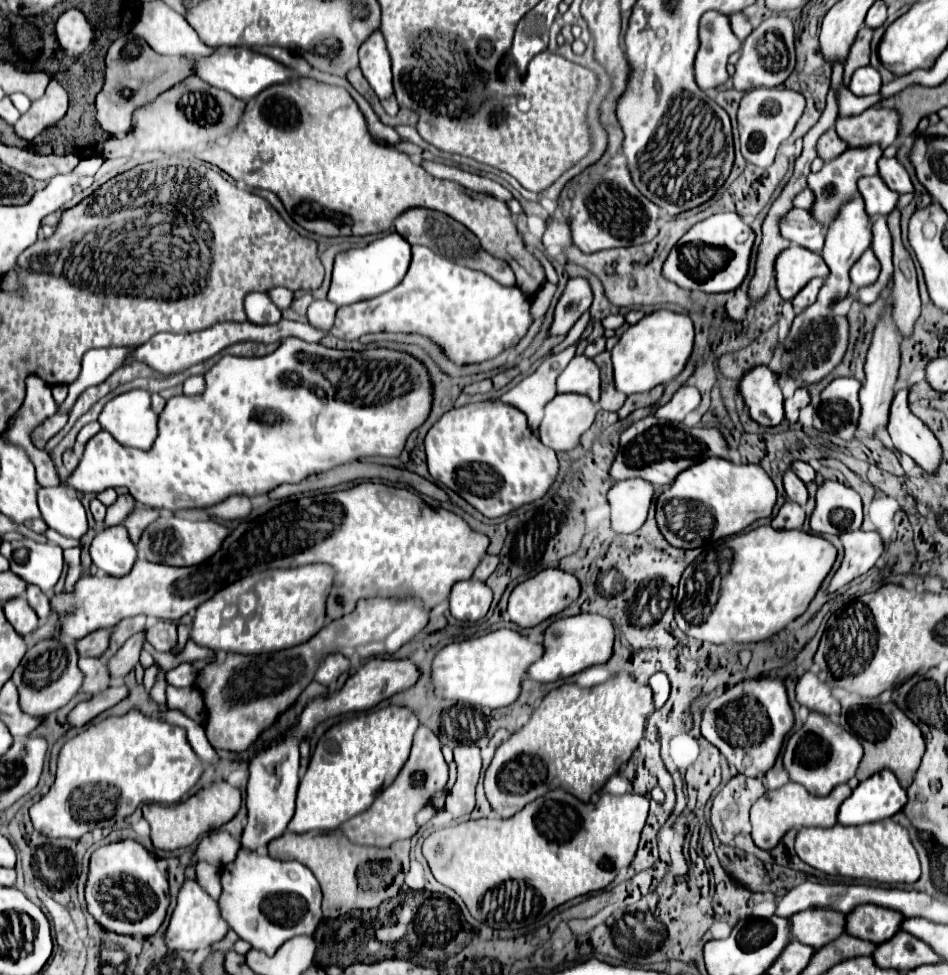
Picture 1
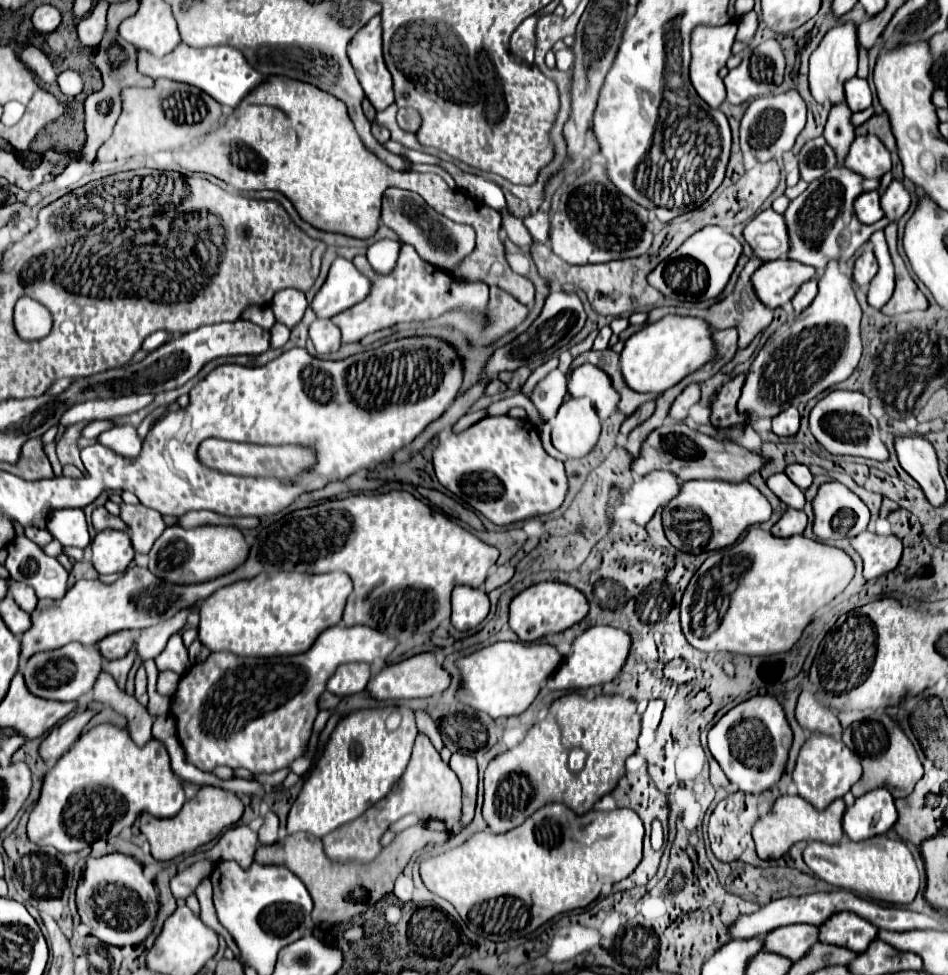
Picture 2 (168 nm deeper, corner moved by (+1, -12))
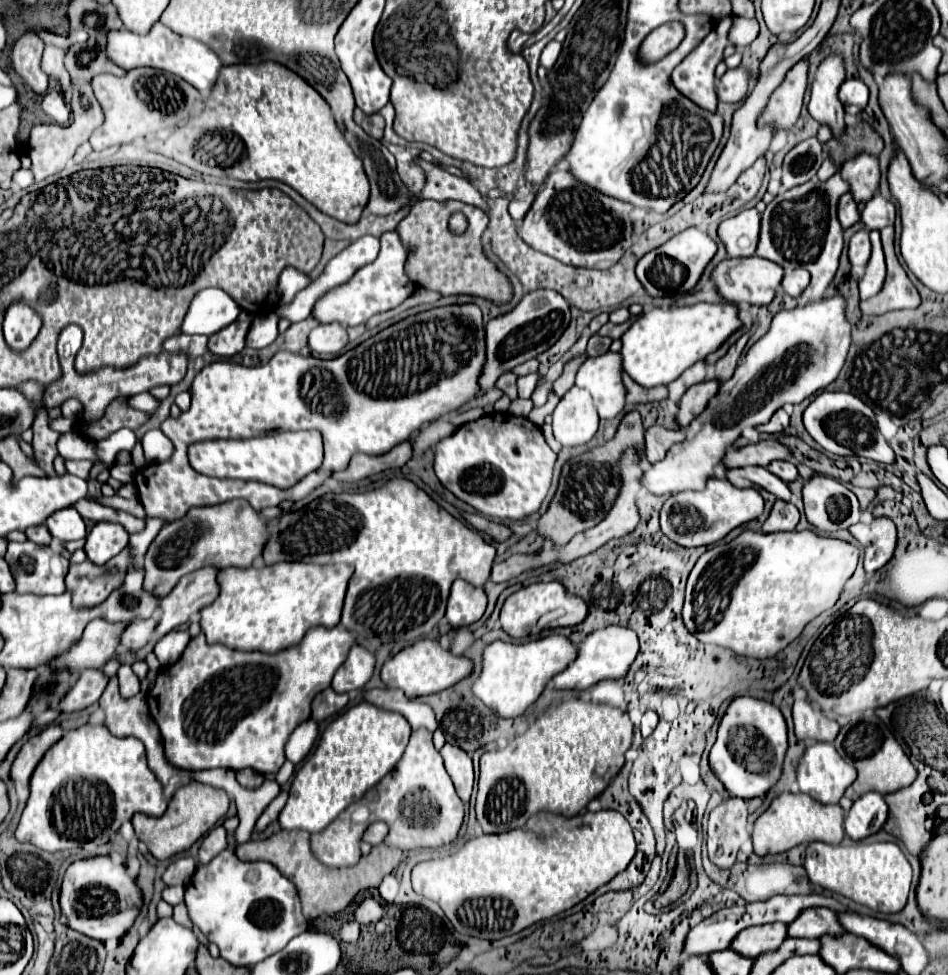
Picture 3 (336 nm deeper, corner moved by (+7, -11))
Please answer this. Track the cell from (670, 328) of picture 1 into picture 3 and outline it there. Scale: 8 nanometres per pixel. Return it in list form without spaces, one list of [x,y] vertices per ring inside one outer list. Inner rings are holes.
[[[695,303],[645,311],[621,337],[623,367],[643,387],[669,385],[695,361],[717,351],[741,327],[735,303]]]

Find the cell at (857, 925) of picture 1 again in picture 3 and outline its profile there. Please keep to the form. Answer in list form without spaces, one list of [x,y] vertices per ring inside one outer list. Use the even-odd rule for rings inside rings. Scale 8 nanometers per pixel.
[[[809,907],[787,925],[787,937],[819,939],[821,935],[841,935],[843,927],[835,919],[835,911],[827,907]]]

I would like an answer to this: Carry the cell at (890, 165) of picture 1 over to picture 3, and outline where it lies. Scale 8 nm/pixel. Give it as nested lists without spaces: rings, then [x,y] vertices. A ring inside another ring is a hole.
[[[875,195],[871,201],[865,203],[865,209],[861,211],[861,221],[869,231],[883,229],[887,225],[893,225],[895,221],[895,205],[881,195]]]

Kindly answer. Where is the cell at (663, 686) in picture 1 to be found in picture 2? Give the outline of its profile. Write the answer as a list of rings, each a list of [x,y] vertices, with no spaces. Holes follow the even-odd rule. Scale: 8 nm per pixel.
[[[655,698],[655,700],[649,702],[649,706],[647,706],[645,714],[643,714],[643,726],[645,728],[655,730],[659,726],[659,720],[661,720],[661,714],[663,714],[663,706],[665,706],[665,702],[661,698]]]

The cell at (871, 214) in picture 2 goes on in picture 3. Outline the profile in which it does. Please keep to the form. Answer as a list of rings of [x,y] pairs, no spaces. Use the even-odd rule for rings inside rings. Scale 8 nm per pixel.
[[[845,193],[841,199],[839,199],[839,205],[837,205],[837,217],[839,217],[839,223],[843,229],[855,225],[861,215],[859,215],[859,209],[857,209],[857,203],[853,201],[853,197],[849,193]]]

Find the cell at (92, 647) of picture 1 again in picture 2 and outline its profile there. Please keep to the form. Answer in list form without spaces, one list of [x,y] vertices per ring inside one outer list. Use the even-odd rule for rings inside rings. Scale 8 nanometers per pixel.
[[[117,632],[117,634],[103,638],[97,644],[97,648],[103,660],[117,660],[117,658],[123,658],[133,648],[133,638],[129,632]]]

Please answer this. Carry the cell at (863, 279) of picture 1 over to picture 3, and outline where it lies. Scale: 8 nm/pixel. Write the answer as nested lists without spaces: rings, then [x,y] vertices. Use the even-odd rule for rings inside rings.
[[[859,229],[849,243],[849,259],[853,263],[853,269],[859,273],[859,277],[863,275],[863,269],[869,261],[871,255],[871,241],[869,241],[869,231],[867,229]]]

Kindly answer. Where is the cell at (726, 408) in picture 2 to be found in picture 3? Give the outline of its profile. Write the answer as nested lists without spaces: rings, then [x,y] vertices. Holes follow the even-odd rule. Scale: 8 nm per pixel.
[[[715,379],[689,387],[689,391],[681,397],[679,411],[675,415],[679,429],[685,429],[689,425],[689,421],[695,419],[707,407],[709,399],[717,393],[717,387],[719,387],[719,381],[715,381]]]

